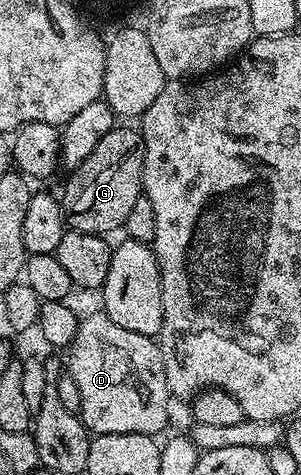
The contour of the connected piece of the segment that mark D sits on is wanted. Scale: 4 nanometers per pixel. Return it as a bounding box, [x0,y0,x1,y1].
[66,311,170,435]

